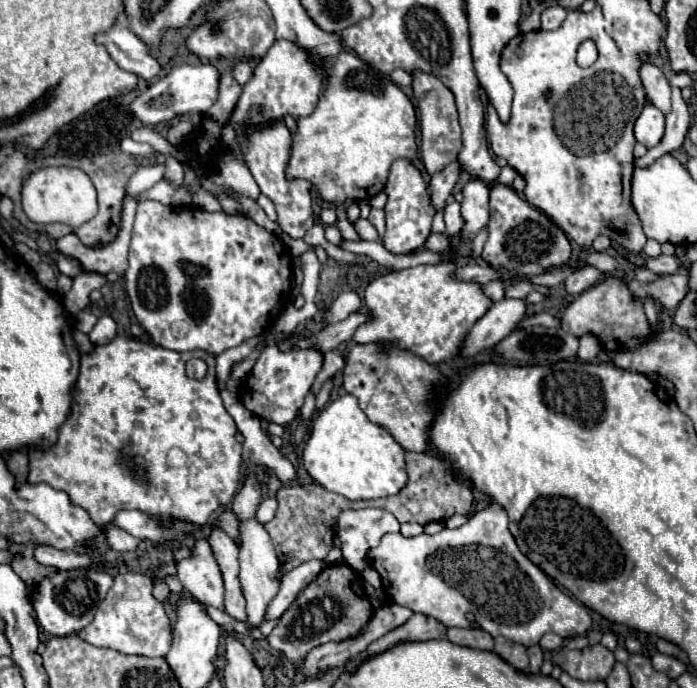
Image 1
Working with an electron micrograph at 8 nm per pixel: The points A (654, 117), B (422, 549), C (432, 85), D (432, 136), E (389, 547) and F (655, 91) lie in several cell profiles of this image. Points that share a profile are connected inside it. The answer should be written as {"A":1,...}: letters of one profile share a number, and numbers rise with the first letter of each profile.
{"A":1,"B":2,"C":3,"D":3,"E":2,"F":4}

